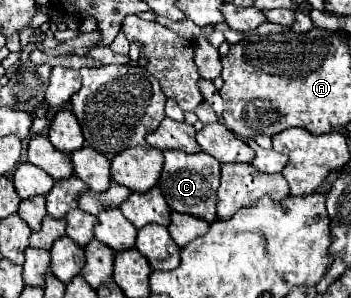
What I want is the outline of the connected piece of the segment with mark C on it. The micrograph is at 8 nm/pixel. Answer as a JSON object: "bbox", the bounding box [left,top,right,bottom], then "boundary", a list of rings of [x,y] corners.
{"bbox":[159,149,221,223],"boundary":[[[169,149],[169,151],[163,151],[163,155],[165,155],[165,165],[163,165],[163,173],[159,179],[159,189],[163,191],[163,197],[167,205],[171,207],[171,211],[187,213],[187,215],[205,219],[207,223],[217,221],[215,203],[217,203],[217,187],[221,179],[219,161],[207,153],[189,155],[181,149],[177,151]]]}

